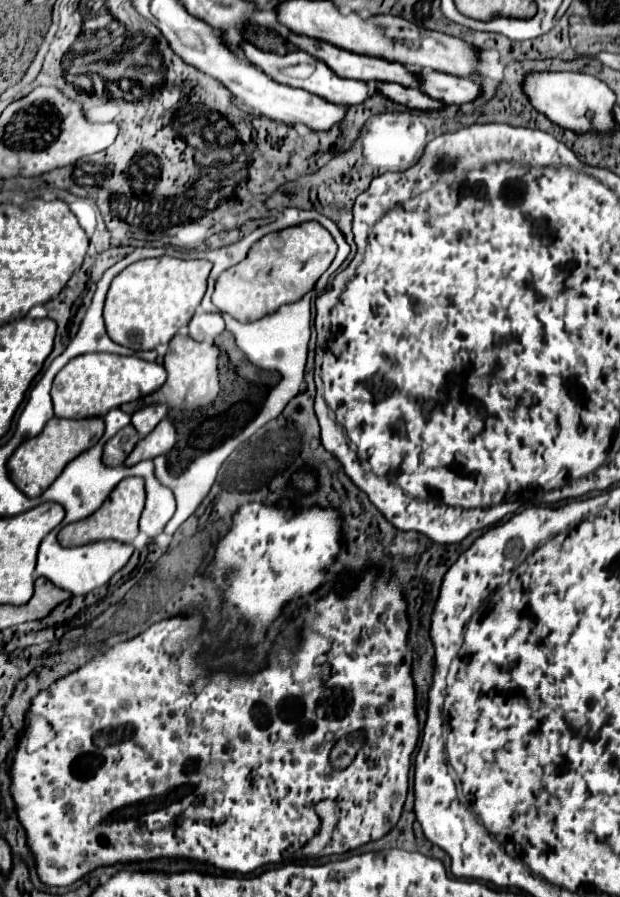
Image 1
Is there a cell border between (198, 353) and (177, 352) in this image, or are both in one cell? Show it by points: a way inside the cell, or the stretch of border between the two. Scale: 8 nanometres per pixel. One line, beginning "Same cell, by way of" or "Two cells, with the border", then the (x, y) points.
Same cell, by way of (188, 356)

